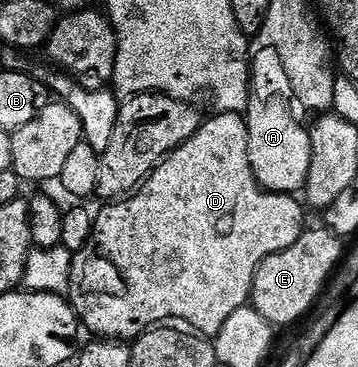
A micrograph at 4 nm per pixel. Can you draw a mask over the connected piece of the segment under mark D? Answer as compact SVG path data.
M216 112L215 117L208 116L203 122L203 126L197 131L197 135L193 135L193 139L186 141L181 147L177 147L174 151L161 162L156 169L153 170L150 177L139 186L137 192L134 194L133 200L135 200L135 205L123 205L127 203L107 203L102 207L103 210L98 210L95 213L95 235L88 248L83 249L80 253L74 254L71 263L71 287L69 290L69 304L75 311L75 316L78 317L80 326L84 330L87 329L91 332L90 336L95 339L110 339L113 341L122 341L124 343L134 342L136 337L142 335L142 333L147 332L148 329L154 329L156 327L162 326L170 317L176 317L179 321L188 321L188 326L193 327L194 332L208 338L213 339L221 331L221 327L225 327L225 319L229 319L229 315L233 315L233 311L244 308L250 302L251 299L251 288L253 287L253 279L255 278L255 272L257 267L266 257L273 255L277 251L285 251L285 247L293 247L293 243L297 243L297 239L305 231L305 224L303 225L303 209L304 206L298 205L295 202L296 198L294 196L285 193L269 193L259 186L259 180L255 177L255 172L251 166L250 151L249 151L249 131L247 130L247 118L243 113L221 113Z

